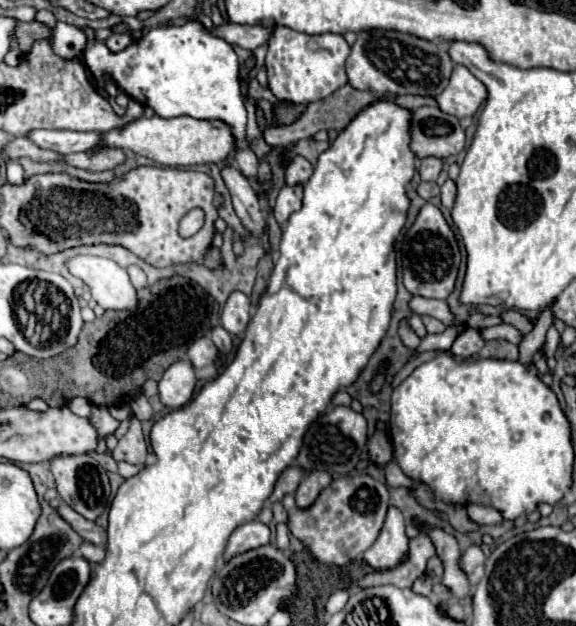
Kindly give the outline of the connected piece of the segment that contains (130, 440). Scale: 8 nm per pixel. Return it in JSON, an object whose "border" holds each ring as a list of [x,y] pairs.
{"border":[[[132,418],[128,432],[118,440],[118,446],[112,450],[112,458],[118,460],[118,462],[126,460],[126,462],[142,468],[146,454],[148,454],[148,448],[146,448],[146,442],[144,442],[142,426],[136,418]]]}

